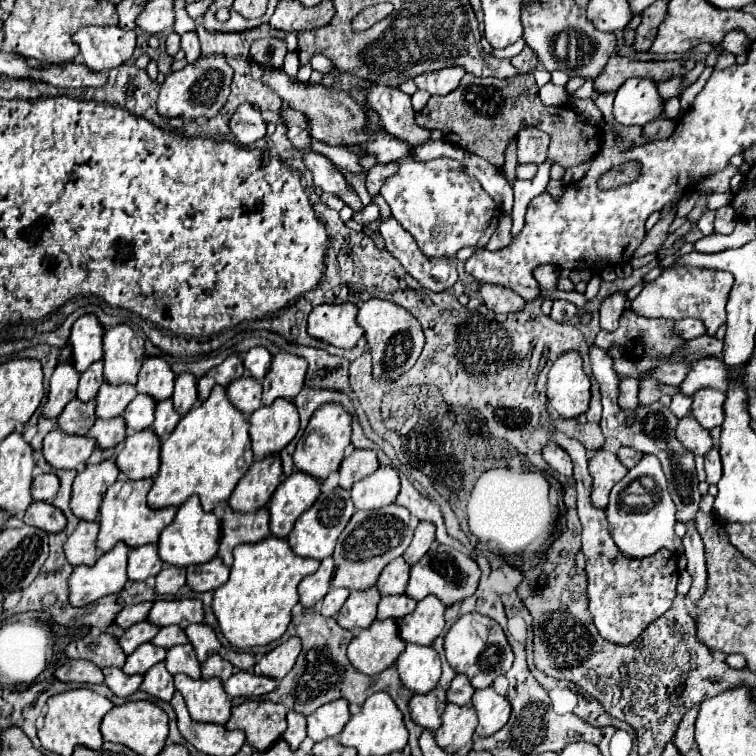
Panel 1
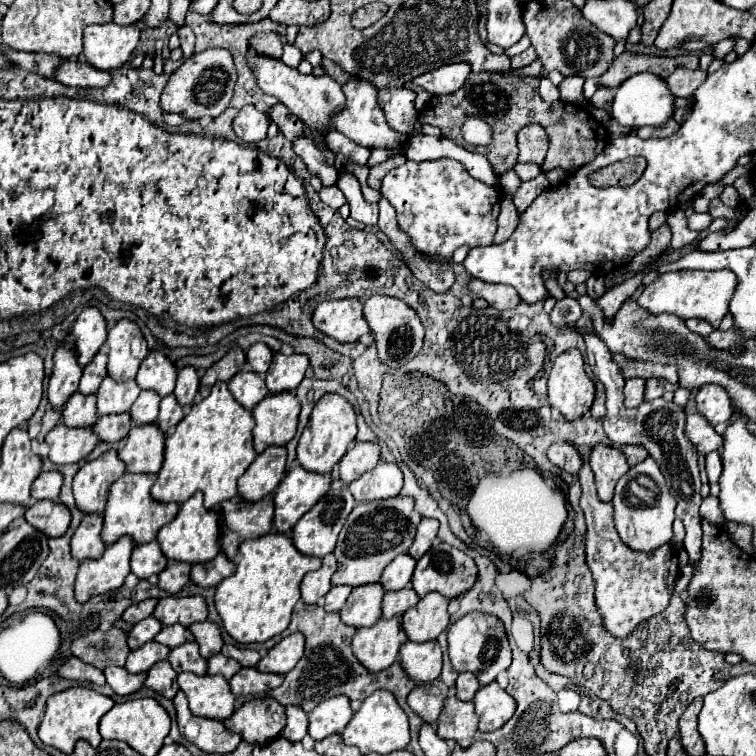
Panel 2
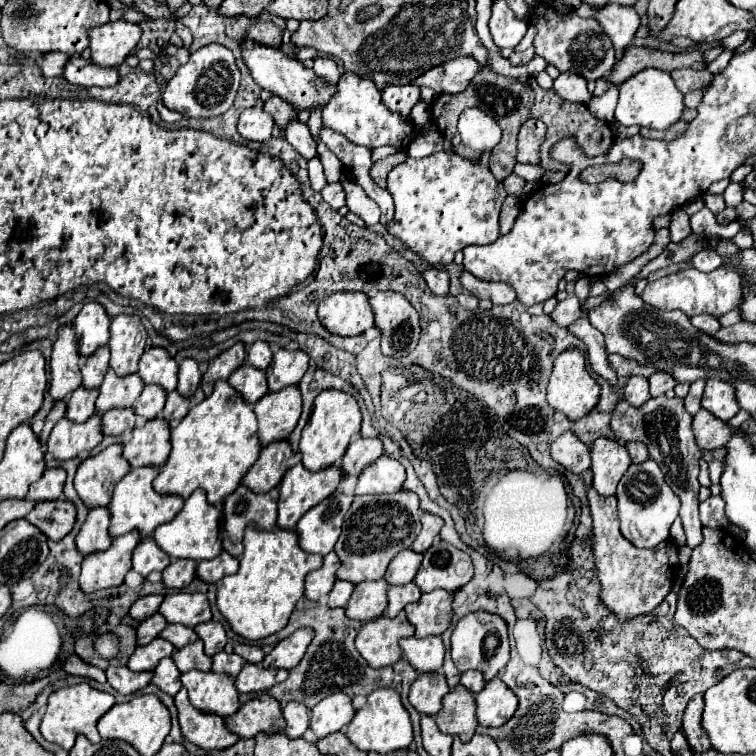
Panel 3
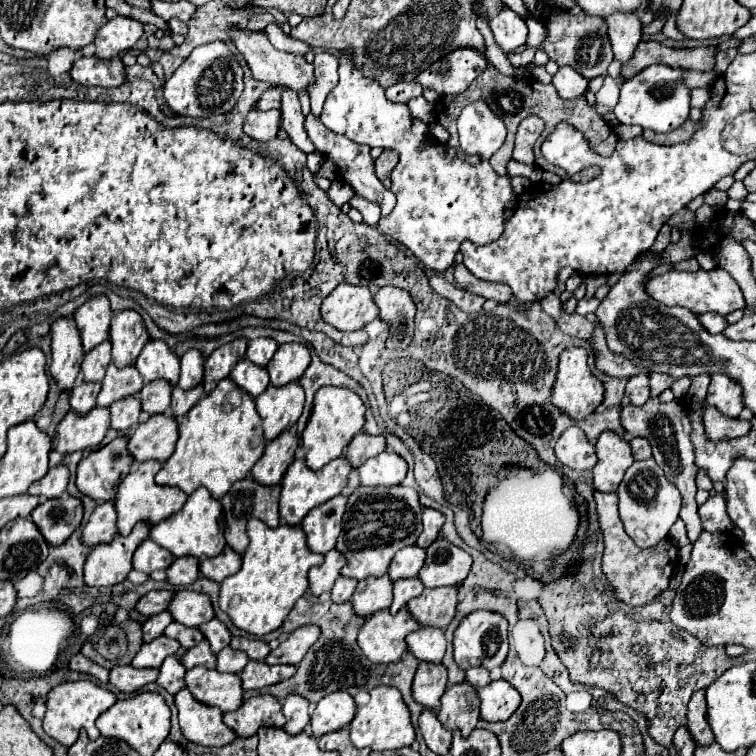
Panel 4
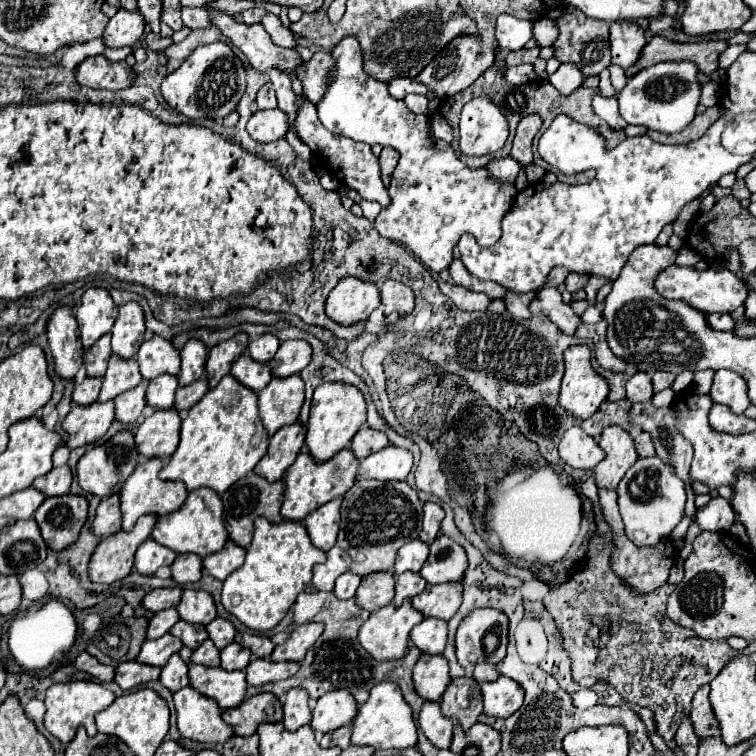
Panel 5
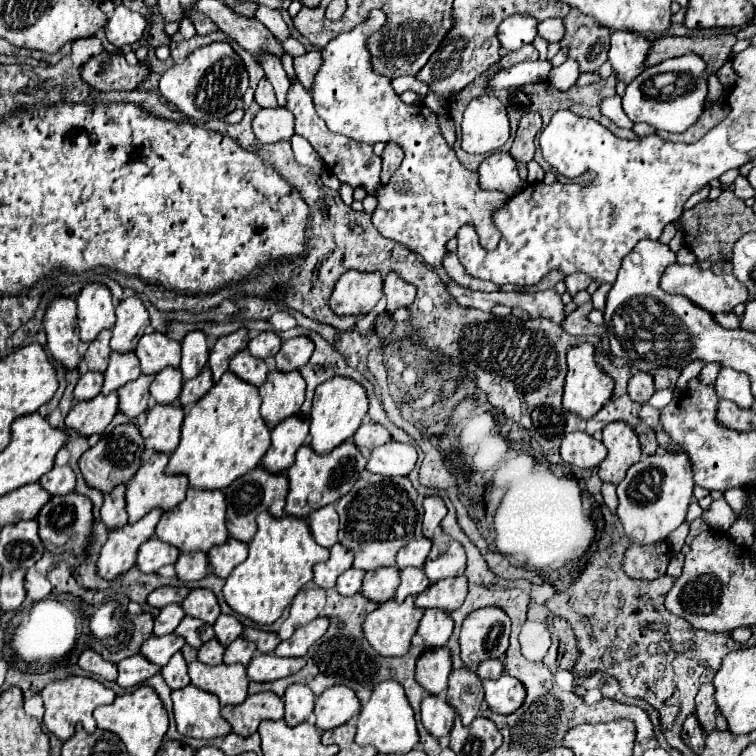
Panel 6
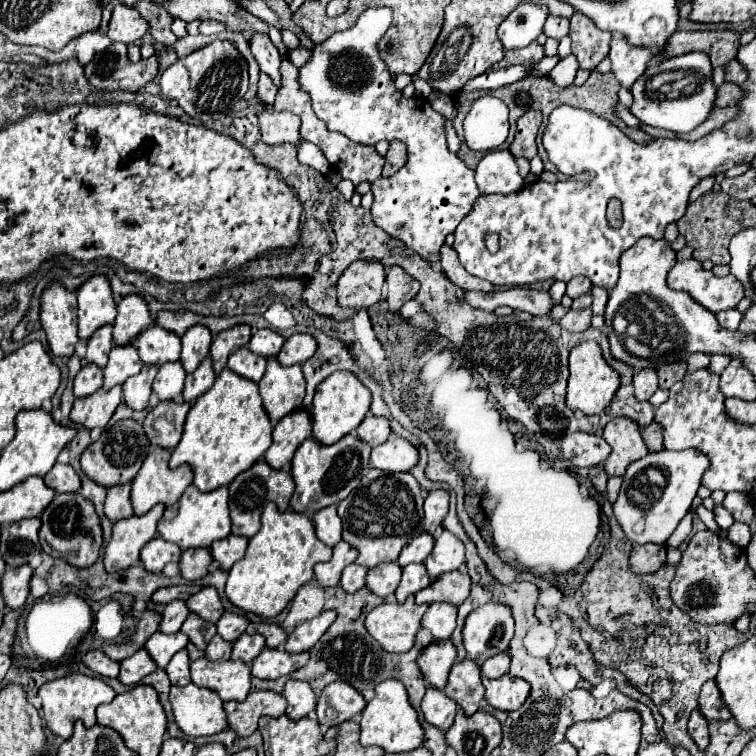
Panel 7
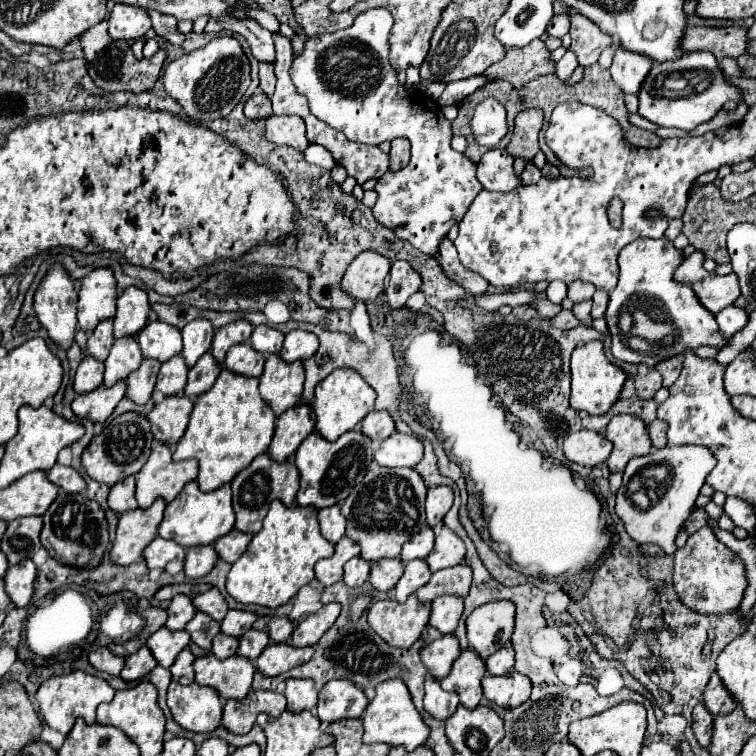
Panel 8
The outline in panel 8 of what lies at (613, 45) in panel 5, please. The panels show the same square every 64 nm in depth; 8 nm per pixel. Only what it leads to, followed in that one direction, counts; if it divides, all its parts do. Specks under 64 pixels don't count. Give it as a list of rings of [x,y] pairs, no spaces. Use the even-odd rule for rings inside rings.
[[[622,48],[614,54],[614,62],[610,66],[612,80],[620,86],[624,94],[640,94],[642,82],[652,68],[652,60],[646,56],[636,56],[634,52],[624,52]]]

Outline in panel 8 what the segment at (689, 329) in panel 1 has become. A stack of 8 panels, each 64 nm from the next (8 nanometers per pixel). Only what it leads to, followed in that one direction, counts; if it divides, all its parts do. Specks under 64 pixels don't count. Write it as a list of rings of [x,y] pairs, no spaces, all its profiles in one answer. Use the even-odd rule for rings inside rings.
[[[732,304],[732,306],[726,306],[722,312],[718,312],[716,320],[718,320],[722,336],[726,340],[730,340],[738,330],[742,330],[746,326],[748,312],[746,312],[746,308],[740,308],[740,306]]]

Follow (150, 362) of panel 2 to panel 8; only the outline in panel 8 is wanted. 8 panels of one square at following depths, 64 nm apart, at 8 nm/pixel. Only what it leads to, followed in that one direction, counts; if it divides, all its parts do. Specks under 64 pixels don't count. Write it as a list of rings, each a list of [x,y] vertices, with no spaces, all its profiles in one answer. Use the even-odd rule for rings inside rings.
[[[158,318],[140,330],[136,334],[136,340],[140,344],[144,358],[156,358],[160,362],[166,362],[172,356],[182,352],[180,330],[168,322],[158,320]]]

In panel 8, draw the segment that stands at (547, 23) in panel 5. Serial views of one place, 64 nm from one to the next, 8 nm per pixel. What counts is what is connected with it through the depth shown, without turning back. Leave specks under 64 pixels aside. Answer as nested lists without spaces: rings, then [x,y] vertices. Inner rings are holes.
[[[558,14],[552,18],[552,24],[548,26],[548,34],[550,36],[556,36],[556,38],[562,38],[566,32],[570,30],[570,16],[568,14]]]

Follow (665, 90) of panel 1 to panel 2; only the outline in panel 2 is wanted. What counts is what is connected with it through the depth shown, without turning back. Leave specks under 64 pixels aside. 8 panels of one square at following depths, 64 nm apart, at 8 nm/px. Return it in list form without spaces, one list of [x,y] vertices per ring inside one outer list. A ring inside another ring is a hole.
[[[700,68],[698,70],[676,70],[666,80],[676,96],[692,96],[704,84],[706,76],[708,74]]]

